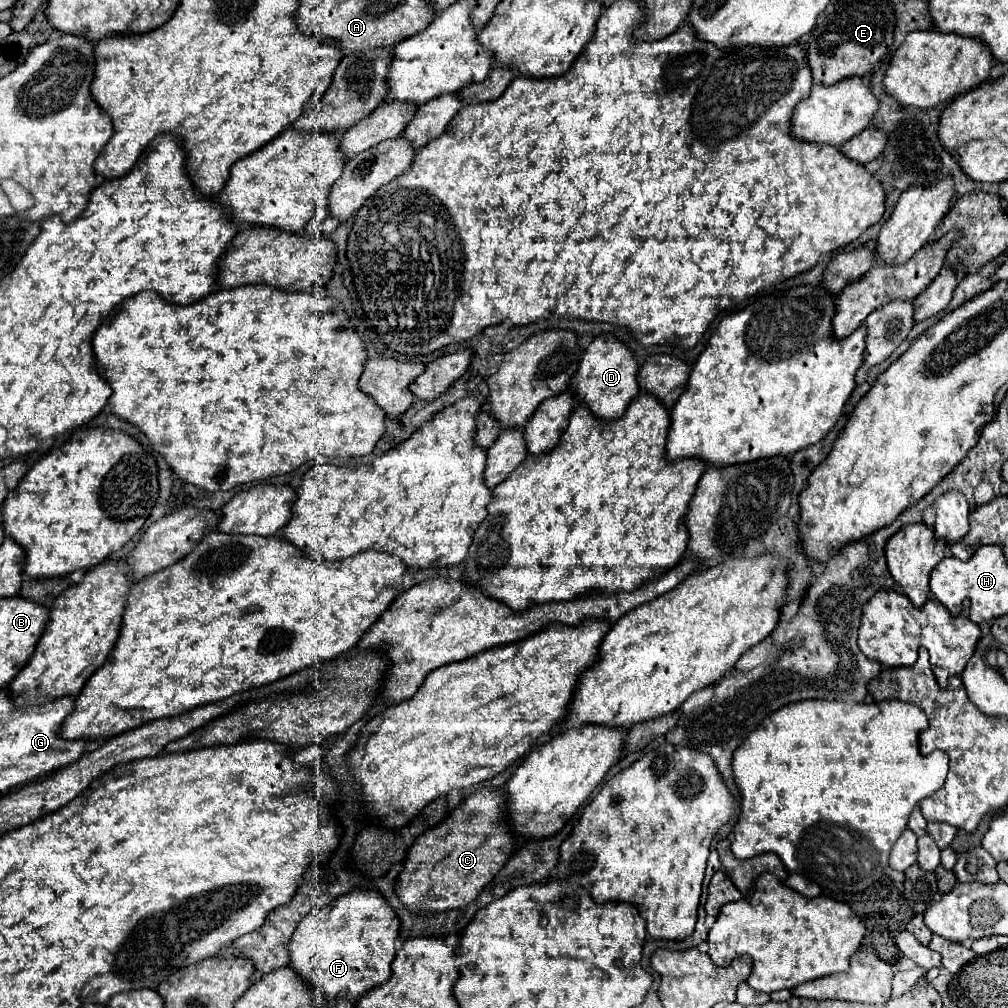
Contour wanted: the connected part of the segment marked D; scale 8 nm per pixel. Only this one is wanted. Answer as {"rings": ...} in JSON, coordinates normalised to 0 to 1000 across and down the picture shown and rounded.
{"rings":[[[594,331],[578,349],[574,367],[566,375],[566,383],[570,385],[570,393],[574,393],[574,397],[582,401],[592,415],[610,417],[618,413],[626,397],[630,397],[630,393],[634,391],[634,379],[630,377],[632,369],[634,361],[628,349],[612,333]]]}

